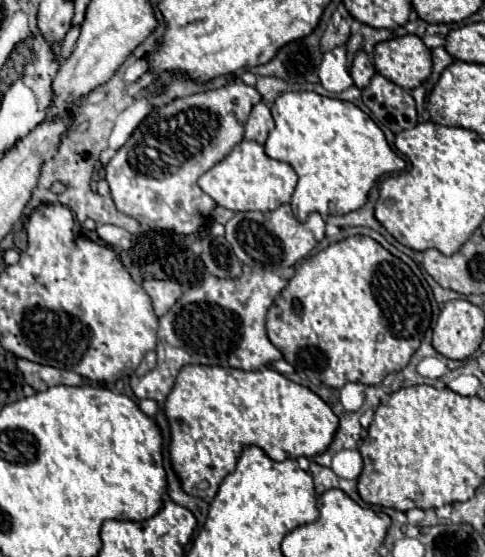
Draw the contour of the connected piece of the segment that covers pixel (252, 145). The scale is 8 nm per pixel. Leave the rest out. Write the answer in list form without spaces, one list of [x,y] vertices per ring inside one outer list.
[[[243,140],[239,146],[235,146],[231,150],[229,156],[225,156],[219,164],[215,164],[211,170],[207,170],[199,178],[197,184],[219,206],[229,208],[233,212],[237,212],[237,210],[271,212],[291,200],[295,184],[297,184],[297,174],[287,162],[269,158],[261,144],[257,144],[253,140]]]

